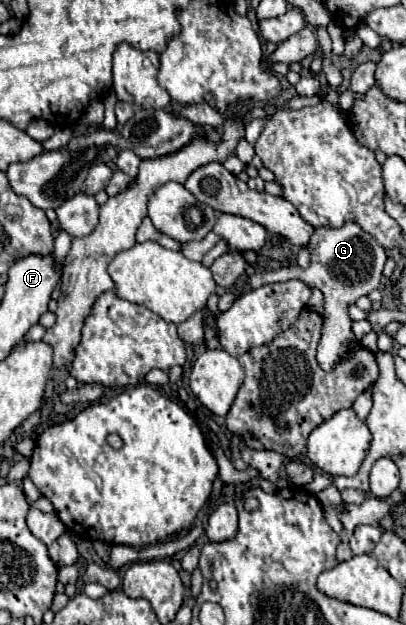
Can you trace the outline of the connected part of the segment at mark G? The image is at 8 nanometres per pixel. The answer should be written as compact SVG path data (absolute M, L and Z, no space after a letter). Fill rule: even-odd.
M345 222L339 228L325 228L319 226L311 240L309 240L309 252L311 252L311 264L309 268L265 268L255 270L253 276L244 281L243 292L249 292L253 288L273 284L273 282L285 282L289 278L305 280L311 288L319 288L325 296L325 310L323 310L323 336L317 350L317 362L323 370L331 370L333 364L343 356L347 344L355 344L355 336L351 332L351 320L347 316L347 306L355 304L359 296L369 294L379 286L379 280L383 276L383 266L387 262L387 254L373 240L371 234L361 230L357 222Z

